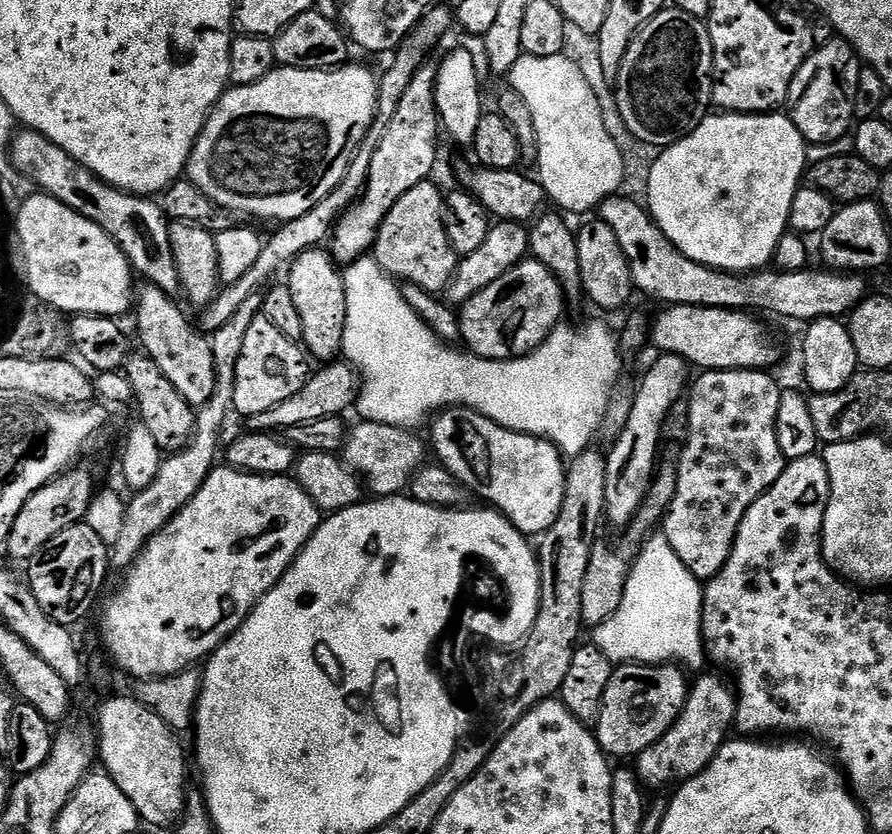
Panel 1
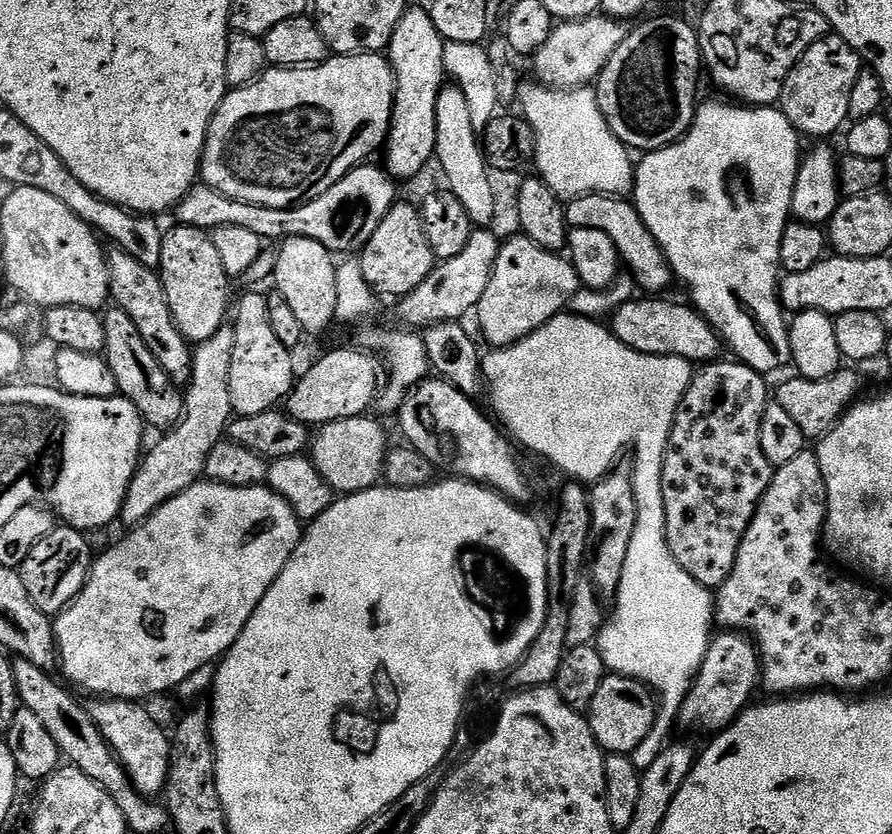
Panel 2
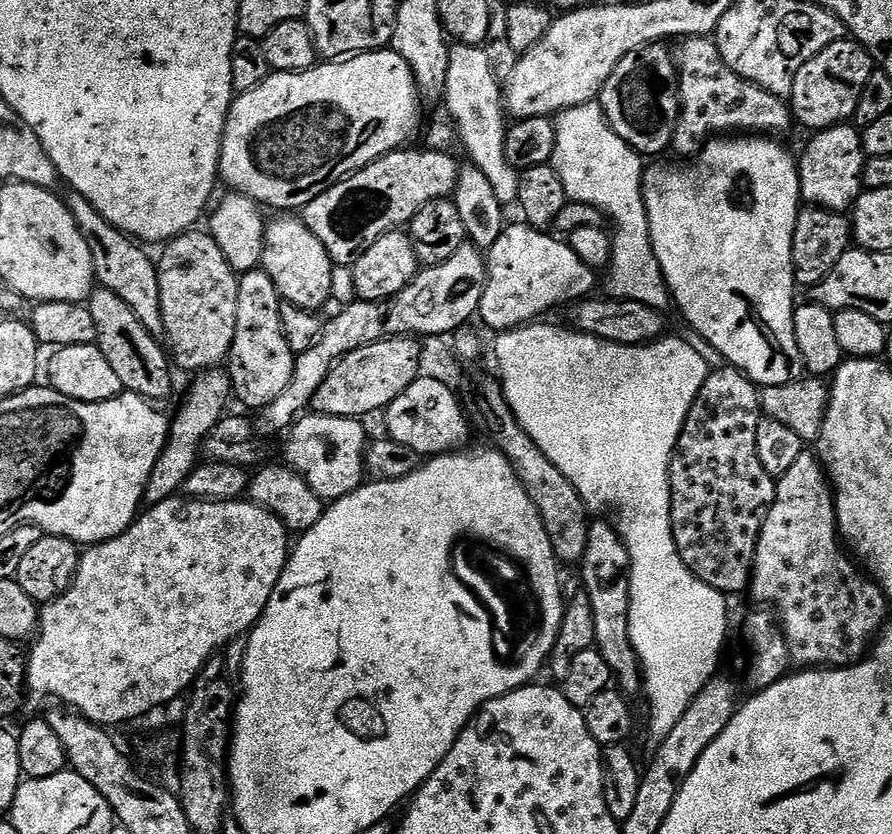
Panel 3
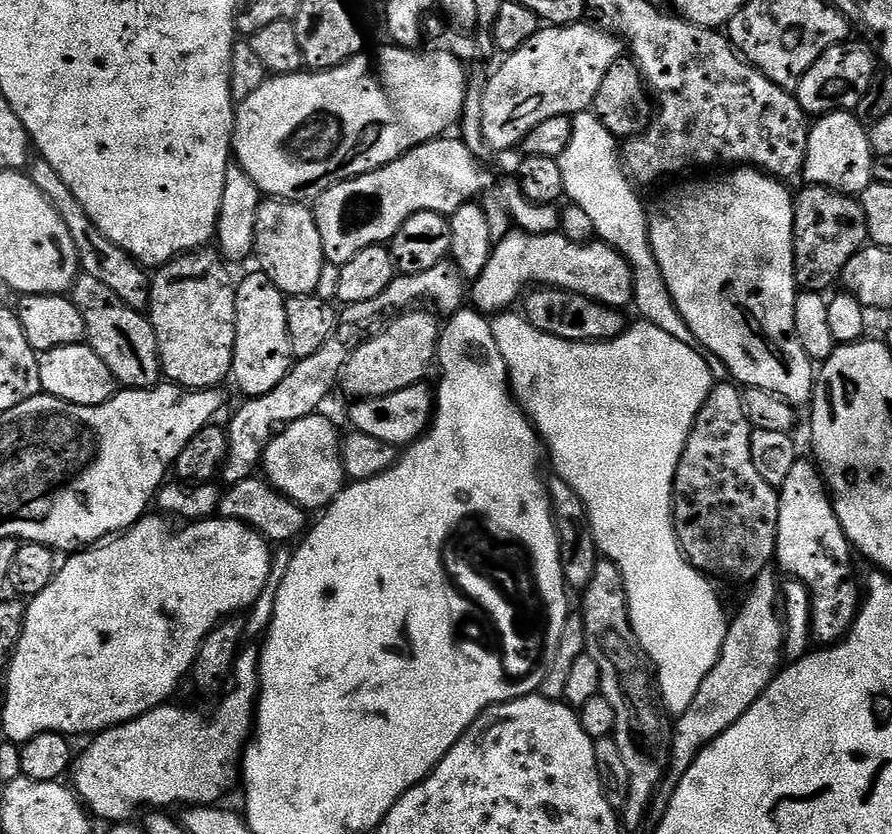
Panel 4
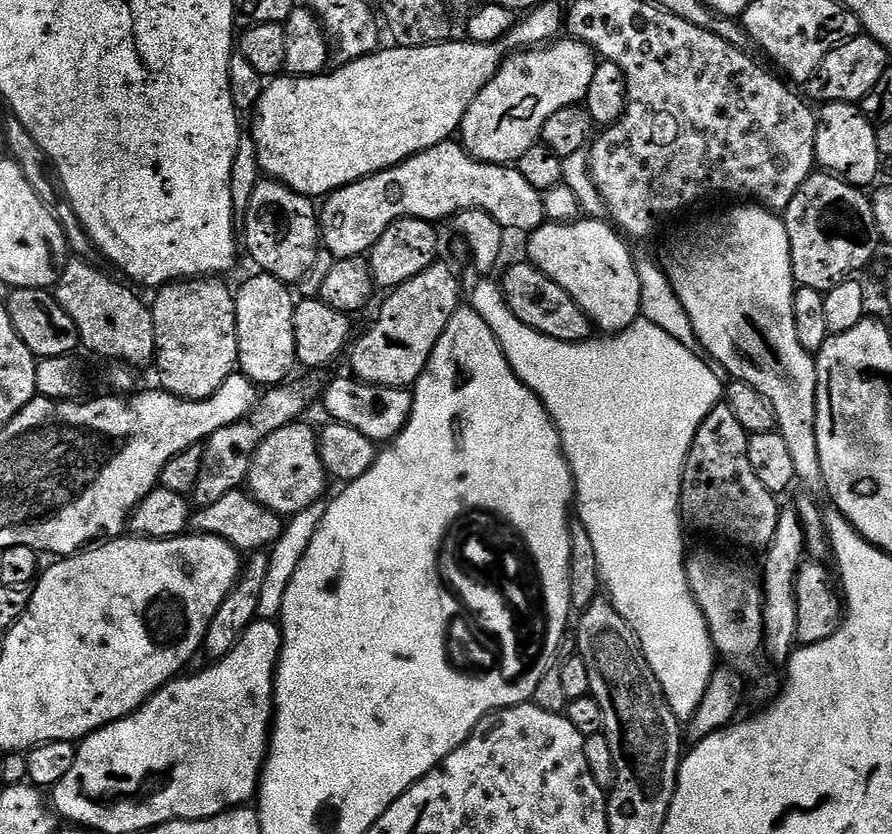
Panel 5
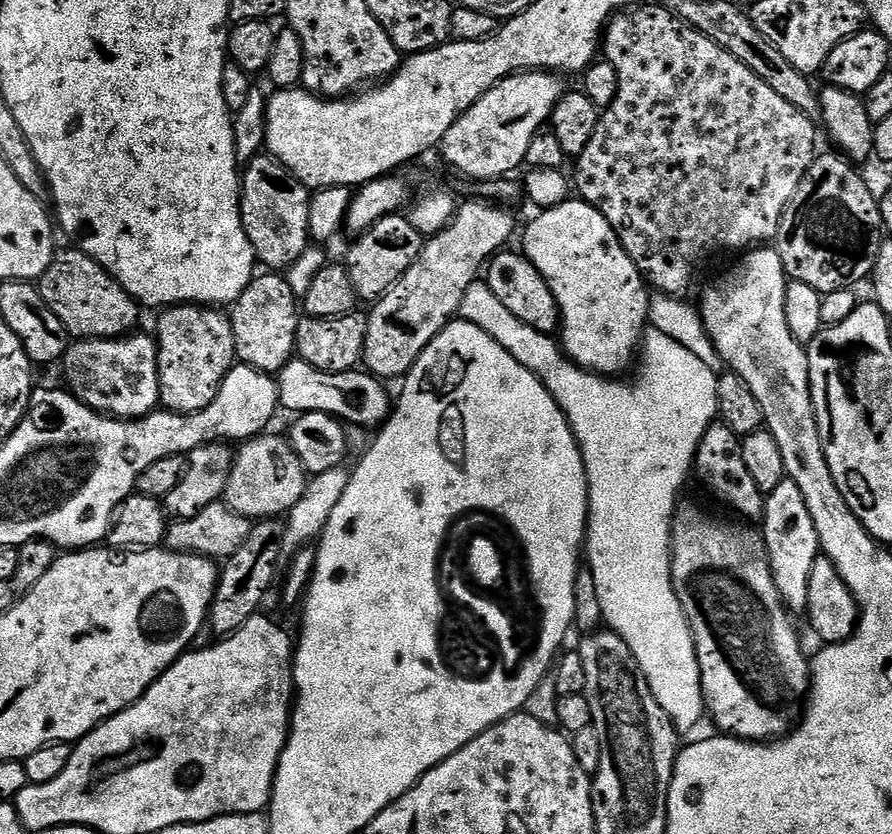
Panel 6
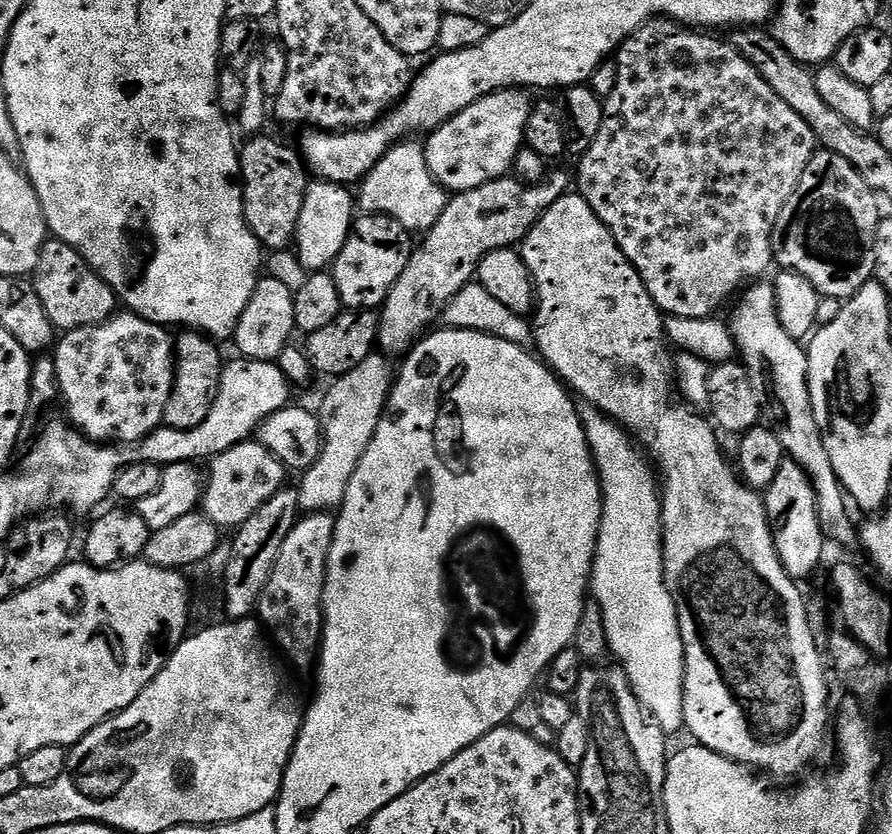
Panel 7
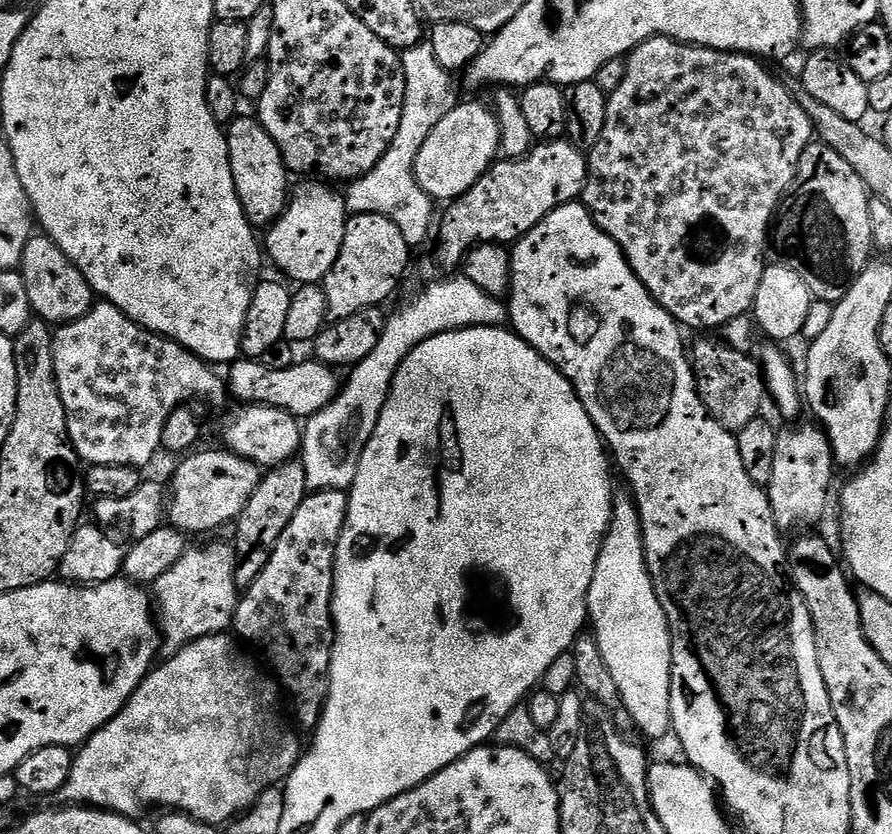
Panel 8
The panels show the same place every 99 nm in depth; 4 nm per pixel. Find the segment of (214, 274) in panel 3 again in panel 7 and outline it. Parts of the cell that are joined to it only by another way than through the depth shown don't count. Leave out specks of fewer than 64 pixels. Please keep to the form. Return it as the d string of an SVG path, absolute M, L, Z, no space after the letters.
M184 330L174 340L174 379L172 393L164 407L163 427L190 430L206 422L210 406L214 406L216 392L220 389L220 375L224 373L225 357L220 357L221 345L195 330Z

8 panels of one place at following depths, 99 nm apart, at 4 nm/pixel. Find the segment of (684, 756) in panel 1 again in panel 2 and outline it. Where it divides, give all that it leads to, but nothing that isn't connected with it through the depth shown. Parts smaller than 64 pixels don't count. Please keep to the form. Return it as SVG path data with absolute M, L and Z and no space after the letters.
M720 630L713 635L708 653L692 688L680 708L679 723L700 732L719 734L729 728L753 703L752 695L762 684L760 650L751 635L735 630Z

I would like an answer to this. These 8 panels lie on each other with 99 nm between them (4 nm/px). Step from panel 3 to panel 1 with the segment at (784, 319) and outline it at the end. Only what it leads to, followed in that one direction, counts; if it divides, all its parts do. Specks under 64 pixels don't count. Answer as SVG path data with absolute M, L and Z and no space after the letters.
M724 112L723 114L709 114L704 121L686 138L674 142L669 148L663 149L660 156L652 164L648 172L648 200L646 207L652 213L652 220L670 238L670 242L686 258L698 262L707 268L716 268L719 272L731 272L733 274L752 274L757 270L764 270L772 264L772 255L778 246L778 238L789 231L788 219L790 218L790 206L794 202L794 194L802 186L806 176L806 165L809 163L808 150L804 136L794 126L794 122L787 115L781 114L737 114Z

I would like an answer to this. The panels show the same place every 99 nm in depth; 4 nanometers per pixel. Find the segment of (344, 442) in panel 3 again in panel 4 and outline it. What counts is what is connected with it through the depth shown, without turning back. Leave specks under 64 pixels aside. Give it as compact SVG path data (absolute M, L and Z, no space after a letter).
M324 414L302 418L273 436L270 446L264 451L263 475L268 483L293 500L298 507L323 510L346 487L344 459L340 457L341 443L341 433L336 433L335 426Z

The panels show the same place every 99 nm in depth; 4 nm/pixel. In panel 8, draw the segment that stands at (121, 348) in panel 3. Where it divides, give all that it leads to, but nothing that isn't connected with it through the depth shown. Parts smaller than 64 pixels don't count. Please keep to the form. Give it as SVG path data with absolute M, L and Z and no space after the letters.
M33 234L28 239L18 271L26 282L26 294L30 294L33 313L50 326L69 324L91 310L94 293L90 282L82 278L82 270L78 270L78 266L74 266L74 262L62 254L62 250L47 234Z

